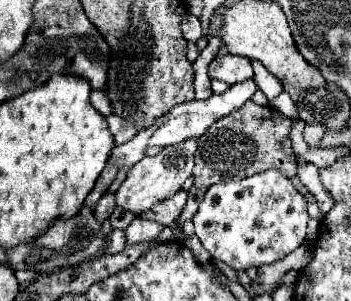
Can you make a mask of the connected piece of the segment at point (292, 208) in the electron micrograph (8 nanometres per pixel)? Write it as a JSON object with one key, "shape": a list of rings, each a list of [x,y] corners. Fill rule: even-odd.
{"shape":[[[277,169],[261,171],[239,181],[211,185],[193,215],[195,235],[203,247],[213,259],[237,271],[247,271],[249,267],[259,269],[293,253],[305,241],[307,221],[305,195]]]}

